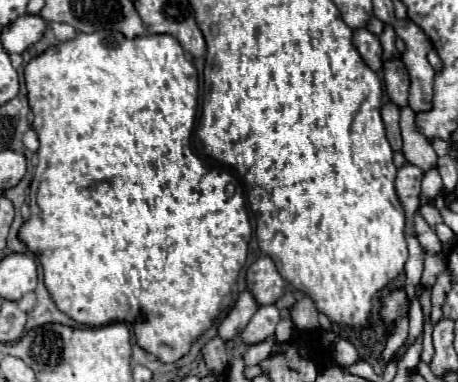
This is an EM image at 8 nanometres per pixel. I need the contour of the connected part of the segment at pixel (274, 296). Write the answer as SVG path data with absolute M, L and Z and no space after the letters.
M259 257L245 273L247 289L259 305L271 305L283 295L285 281L269 257Z

